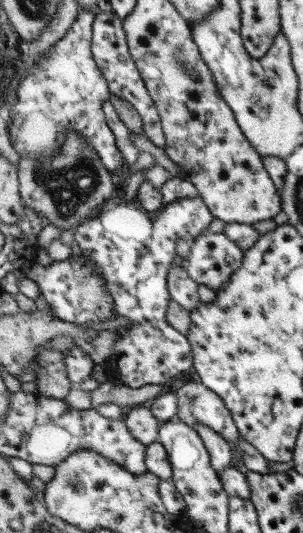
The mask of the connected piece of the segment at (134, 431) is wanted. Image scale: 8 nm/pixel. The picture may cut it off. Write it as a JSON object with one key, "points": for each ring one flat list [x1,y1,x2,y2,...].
{"points":[[144,406,129,408,124,416,124,421,132,436,138,442,142,442,144,446,147,447,152,442,157,441,161,423,154,416,151,408]]}

